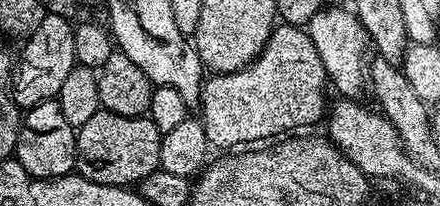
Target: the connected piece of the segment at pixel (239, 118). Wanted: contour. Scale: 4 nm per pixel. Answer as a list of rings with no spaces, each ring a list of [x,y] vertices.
[[[278,24],[274,26],[273,32],[267,44],[263,48],[263,52],[251,63],[247,68],[243,68],[239,72],[231,72],[230,74],[213,74],[212,76],[206,77],[205,87],[201,89],[201,104],[199,107],[199,117],[203,128],[207,132],[207,140],[209,141],[210,147],[216,148],[217,146],[221,149],[221,152],[229,152],[234,148],[245,148],[250,144],[261,144],[264,138],[276,139],[278,136],[284,135],[286,132],[293,132],[296,126],[309,126],[312,122],[317,122],[326,117],[327,114],[327,102],[325,106],[325,86],[327,88],[327,77],[324,70],[324,64],[320,60],[320,56],[316,51],[315,44],[312,43],[312,38],[308,32],[304,29],[296,26],[290,26],[288,24]]]

